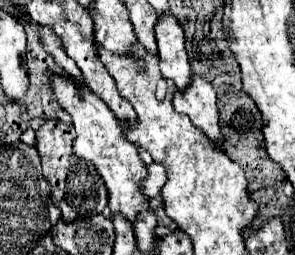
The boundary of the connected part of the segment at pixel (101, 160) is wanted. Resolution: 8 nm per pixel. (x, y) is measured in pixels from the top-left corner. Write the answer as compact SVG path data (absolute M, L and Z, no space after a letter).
M51 74L51 90L59 106L73 118L73 126L77 132L73 140L73 152L79 158L93 162L93 166L105 180L105 186L109 190L109 208L113 212L121 212L129 222L139 210L149 210L149 200L139 190L141 180L147 176L147 168L137 154L137 146L125 138L123 128L109 106L99 96L93 96L93 92L89 92L85 86L75 84L73 78L65 74Z

